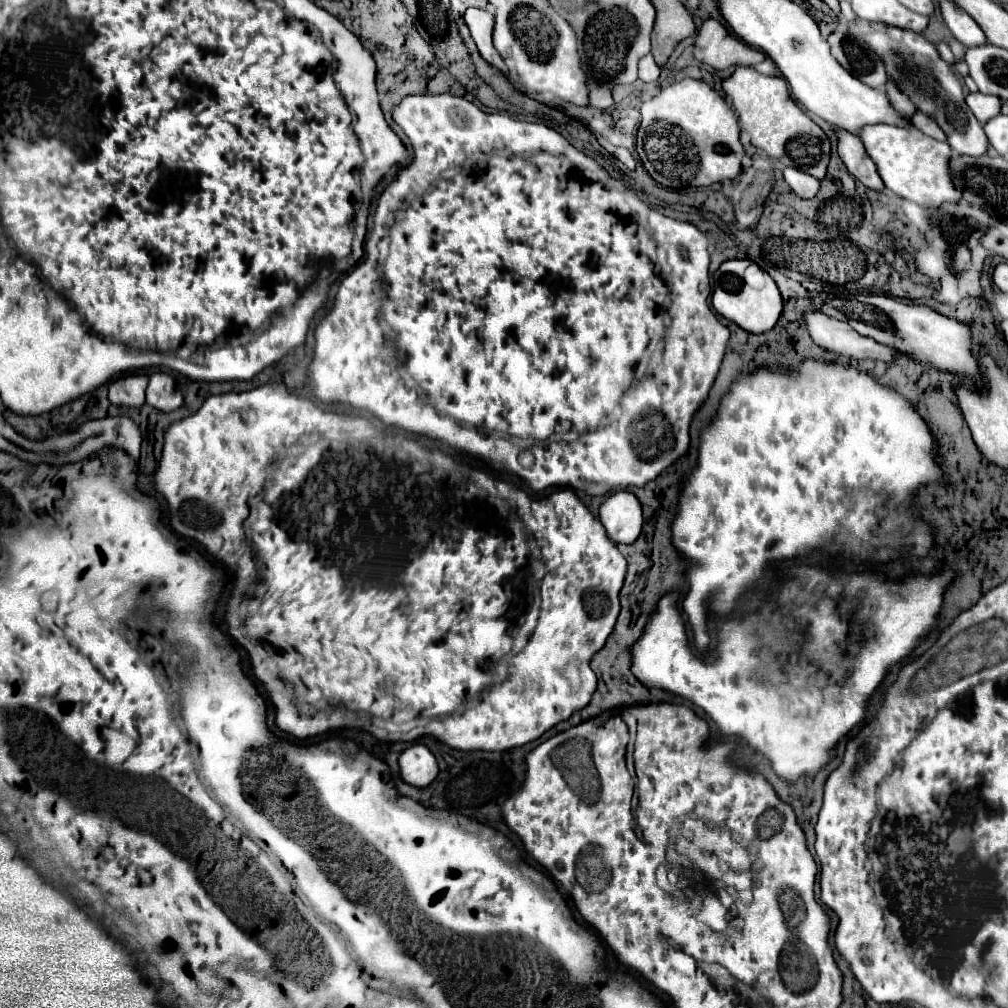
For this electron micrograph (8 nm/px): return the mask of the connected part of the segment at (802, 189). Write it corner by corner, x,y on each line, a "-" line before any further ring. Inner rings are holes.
785,168
783,172
787,184
791,186
791,190
799,196
799,198
813,198
821,186
821,180
813,178
811,174
805,174
797,168

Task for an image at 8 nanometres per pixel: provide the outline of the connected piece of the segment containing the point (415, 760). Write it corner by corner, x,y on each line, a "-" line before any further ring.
413,744
407,748
399,758
399,768
401,778
417,788
429,786
439,774
437,758
425,744

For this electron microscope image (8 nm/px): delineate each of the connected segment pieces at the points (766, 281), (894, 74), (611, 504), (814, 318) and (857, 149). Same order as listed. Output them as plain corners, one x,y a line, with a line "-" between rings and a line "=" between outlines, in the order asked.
727,260
721,264
721,268
713,276
715,286
711,294
711,304
713,308
725,316
727,320
733,320
741,328
753,334
763,334
771,330
779,316
781,316
781,294
773,278
761,270
753,260
=
857,20
849,24
849,30
851,34
867,42
875,54
881,56
891,82
903,94
909,96
909,100
915,104
919,112
931,116
939,124
939,128
945,132
949,146
955,154
981,156
987,152
989,142
985,138
983,124
977,122
977,118
965,104
963,82
955,72
955,68
939,56
933,42
929,42
923,34
917,34
913,30
901,30
897,26
883,26
883,22
=
617,492
609,496
599,508
599,518
607,530
609,540
615,544
635,542
637,534
641,534
641,502
631,492
=
803,312
803,320
813,342
817,342
817,346
829,352
853,356
859,360
893,360
893,350
877,344
873,338
857,334
847,322
837,322
837,318
829,318
821,312
=
837,130
839,136
839,156
845,162
847,170
861,180
867,188
871,190
885,190
885,184
881,182
881,176
877,174
877,166
875,162
869,158
863,142
859,138
855,138
849,132

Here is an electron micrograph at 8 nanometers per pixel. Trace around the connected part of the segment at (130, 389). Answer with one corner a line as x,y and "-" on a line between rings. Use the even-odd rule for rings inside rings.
145,374
125,376
109,386
109,400
117,406
141,406
145,404
145,388
149,378

